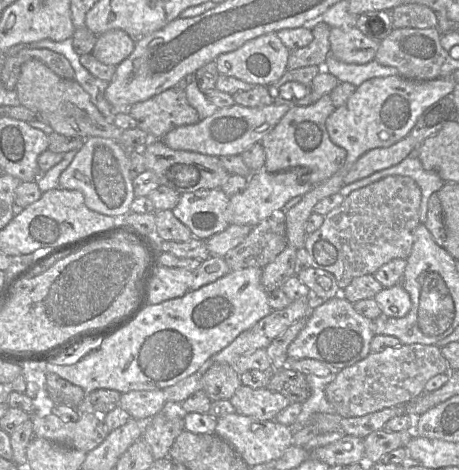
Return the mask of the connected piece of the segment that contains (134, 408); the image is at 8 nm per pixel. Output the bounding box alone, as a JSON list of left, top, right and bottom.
[119,390,166,420]

